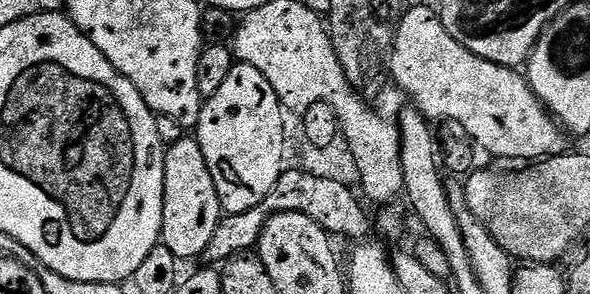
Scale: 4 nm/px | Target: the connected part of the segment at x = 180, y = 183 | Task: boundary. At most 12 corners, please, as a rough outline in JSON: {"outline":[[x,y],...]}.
{"outline":[[192,136],[163,163],[160,244],[204,254],[223,210]]}

